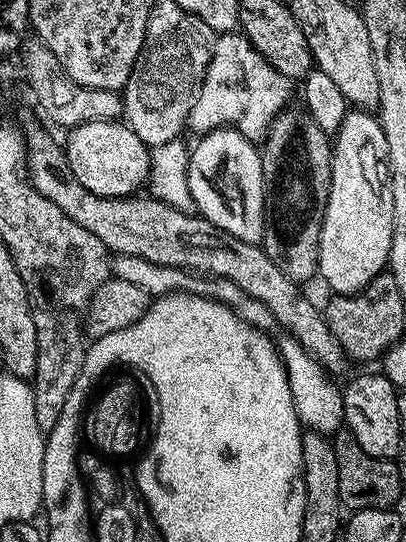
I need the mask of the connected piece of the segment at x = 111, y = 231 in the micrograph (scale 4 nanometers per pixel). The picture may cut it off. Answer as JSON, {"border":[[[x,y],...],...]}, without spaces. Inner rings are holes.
{"border":[[[33,126],[24,131],[25,149],[27,151],[27,173],[30,184],[39,192],[39,196],[47,196],[55,208],[60,208],[66,216],[71,216],[79,228],[87,228],[91,236],[103,240],[110,255],[126,254],[132,258],[142,258],[151,264],[160,266],[198,266],[205,274],[225,277],[234,282],[245,294],[250,294],[257,302],[262,302],[273,313],[273,318],[281,326],[289,329],[288,333],[299,344],[303,344],[305,353],[313,355],[320,365],[330,372],[341,370],[347,366],[343,348],[331,332],[324,313],[317,310],[301,295],[302,287],[292,282],[266,256],[264,249],[256,242],[244,242],[231,232],[219,228],[209,221],[208,217],[196,218],[196,213],[176,210],[165,202],[152,196],[130,196],[128,198],[108,198],[95,196],[95,192],[87,192],[79,180],[75,180],[75,172],[71,172],[71,164],[67,164],[62,143],[56,142],[41,126]]]}

